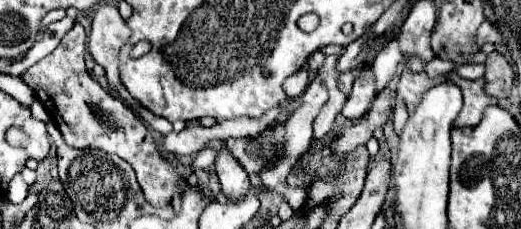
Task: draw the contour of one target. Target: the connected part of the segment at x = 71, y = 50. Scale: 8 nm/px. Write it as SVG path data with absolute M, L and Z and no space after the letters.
M74 23L60 45L50 55L32 65L22 75L22 79L32 87L38 101L48 109L52 121L58 123L58 129L68 145L76 149L102 149L104 153L116 153L128 161L138 175L138 183L146 195L146 201L156 207L160 205L160 195L174 193L180 175L160 155L152 131L144 125L144 121L140 121L140 117L130 107L112 97L110 91L106 91L96 79L88 75L90 73L84 65L84 53L86 33L80 23Z

